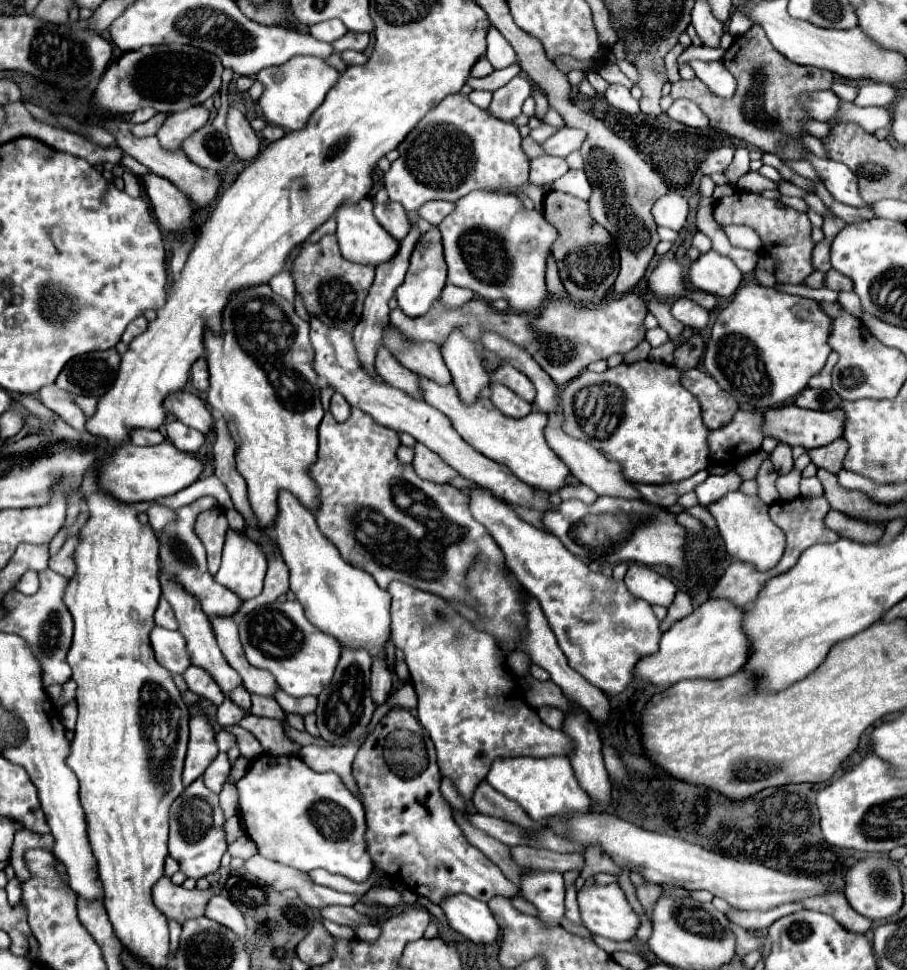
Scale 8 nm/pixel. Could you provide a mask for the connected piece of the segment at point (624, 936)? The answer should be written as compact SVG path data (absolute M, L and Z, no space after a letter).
M611 883L611 885L587 885L587 887L583 887L579 891L577 899L579 899L579 911L581 911L583 925L593 935L601 935L601 937L613 939L613 941L629 941L629 939L635 937L641 919L633 911L633 907L629 905L625 893L621 891L621 887L617 883Z

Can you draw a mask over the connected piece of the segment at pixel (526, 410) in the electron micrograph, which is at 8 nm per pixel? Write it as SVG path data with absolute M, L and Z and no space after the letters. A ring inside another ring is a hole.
M489 383L489 389L491 389L491 401L503 415L521 419L531 413L531 403L519 399L519 395L515 395L509 387L503 387L501 383Z

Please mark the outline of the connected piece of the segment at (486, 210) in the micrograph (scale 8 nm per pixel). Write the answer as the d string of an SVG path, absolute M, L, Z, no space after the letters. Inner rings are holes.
M471 191L469 195L461 197L455 203L455 211L447 215L443 223L439 223L439 231L443 239L445 263L449 267L447 271L449 283L471 289L477 297L485 301L505 299L515 313L537 315L537 311L543 307L549 295L545 283L545 271L547 271L547 257L557 239L557 229L549 225L543 215L535 215L535 211L525 209L521 199L511 193Z

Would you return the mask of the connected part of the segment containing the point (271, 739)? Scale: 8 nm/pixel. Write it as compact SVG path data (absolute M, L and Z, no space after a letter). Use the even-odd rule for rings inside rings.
M247 715L241 719L239 727L247 729L257 737L265 753L271 755L297 755L299 747L291 743L283 731L283 721L277 719L267 719L267 717L257 717L257 715Z

